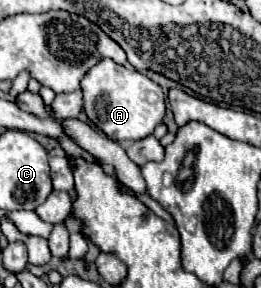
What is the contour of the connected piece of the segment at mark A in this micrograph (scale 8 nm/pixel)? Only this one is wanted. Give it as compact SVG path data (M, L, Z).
M102 58L96 66L92 66L82 78L84 92L84 110L88 118L112 140L140 140L152 134L152 130L162 122L166 106L162 88L144 76L138 70L128 70L112 62L110 58Z

